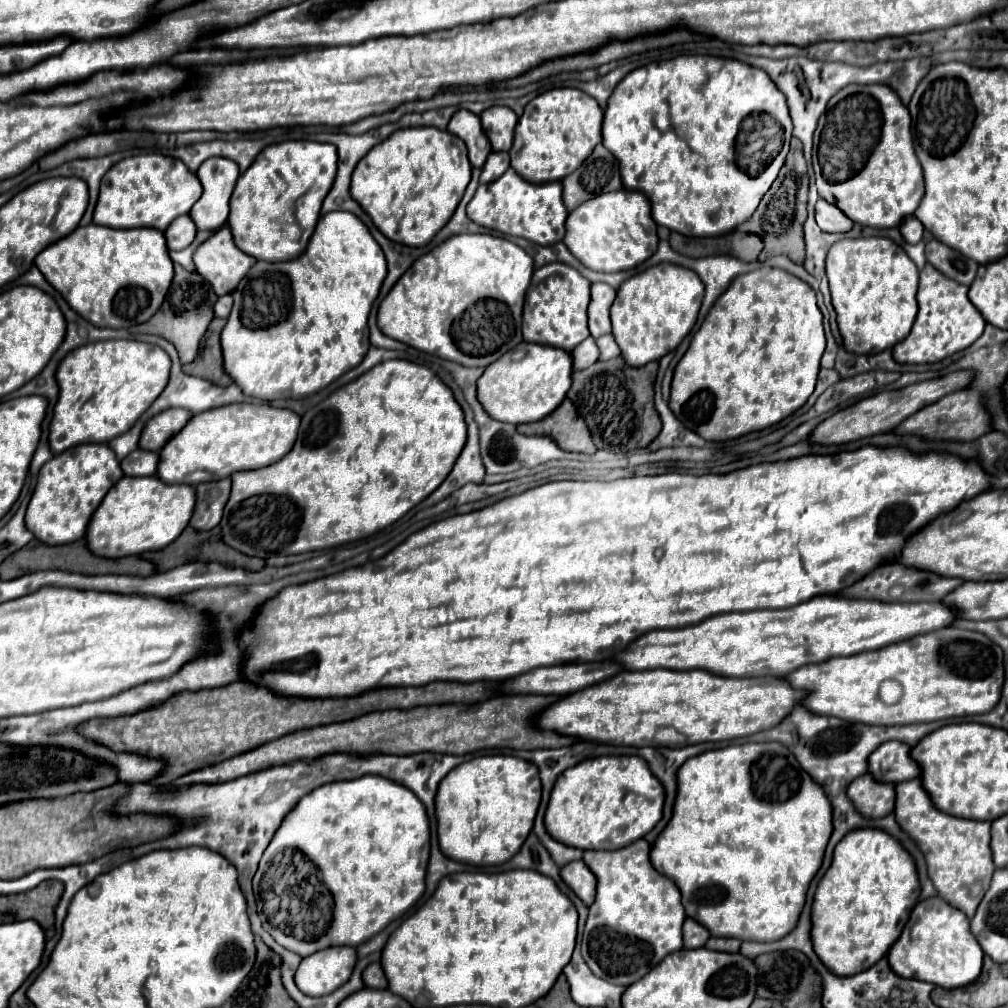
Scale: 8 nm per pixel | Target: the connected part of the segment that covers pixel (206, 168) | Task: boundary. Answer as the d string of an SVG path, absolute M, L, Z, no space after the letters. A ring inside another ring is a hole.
M209 158L197 170L203 184L203 196L191 208L191 218L197 230L217 230L227 222L229 198L239 178L239 168L233 160Z

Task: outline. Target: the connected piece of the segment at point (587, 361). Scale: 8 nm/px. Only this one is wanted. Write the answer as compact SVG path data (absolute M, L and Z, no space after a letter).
M589 336L571 352L571 356L573 356L573 370L583 370L599 360L599 348L595 340Z

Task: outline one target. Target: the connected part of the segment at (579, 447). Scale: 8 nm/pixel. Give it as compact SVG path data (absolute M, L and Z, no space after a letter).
M569 398L563 400L563 404L557 408L557 412L551 412L539 422L531 424L519 424L517 430L521 434L535 434L535 436L551 436L559 448L567 452L581 452L581 454L595 454L597 448L589 436L589 428L581 416L577 416L577 410L573 408L573 402Z

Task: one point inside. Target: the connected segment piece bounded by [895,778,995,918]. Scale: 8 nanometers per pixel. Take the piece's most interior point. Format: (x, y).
(959, 858)

